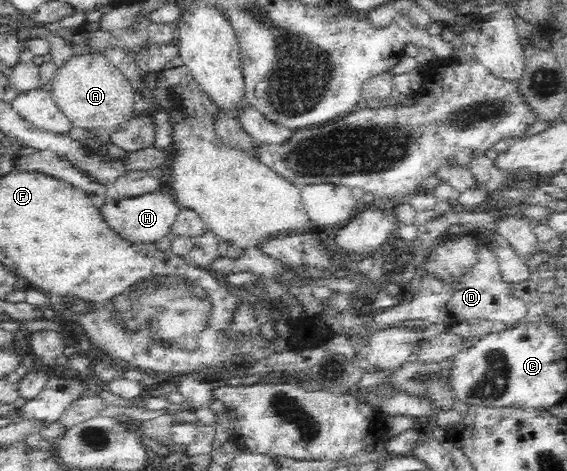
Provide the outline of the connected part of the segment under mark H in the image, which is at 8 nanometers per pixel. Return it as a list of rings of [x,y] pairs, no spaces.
[[[167,190],[153,193],[120,198],[119,196],[108,197],[101,208],[105,221],[127,241],[140,243],[154,243],[165,236],[171,235],[173,226],[177,221],[181,206],[175,197]]]

